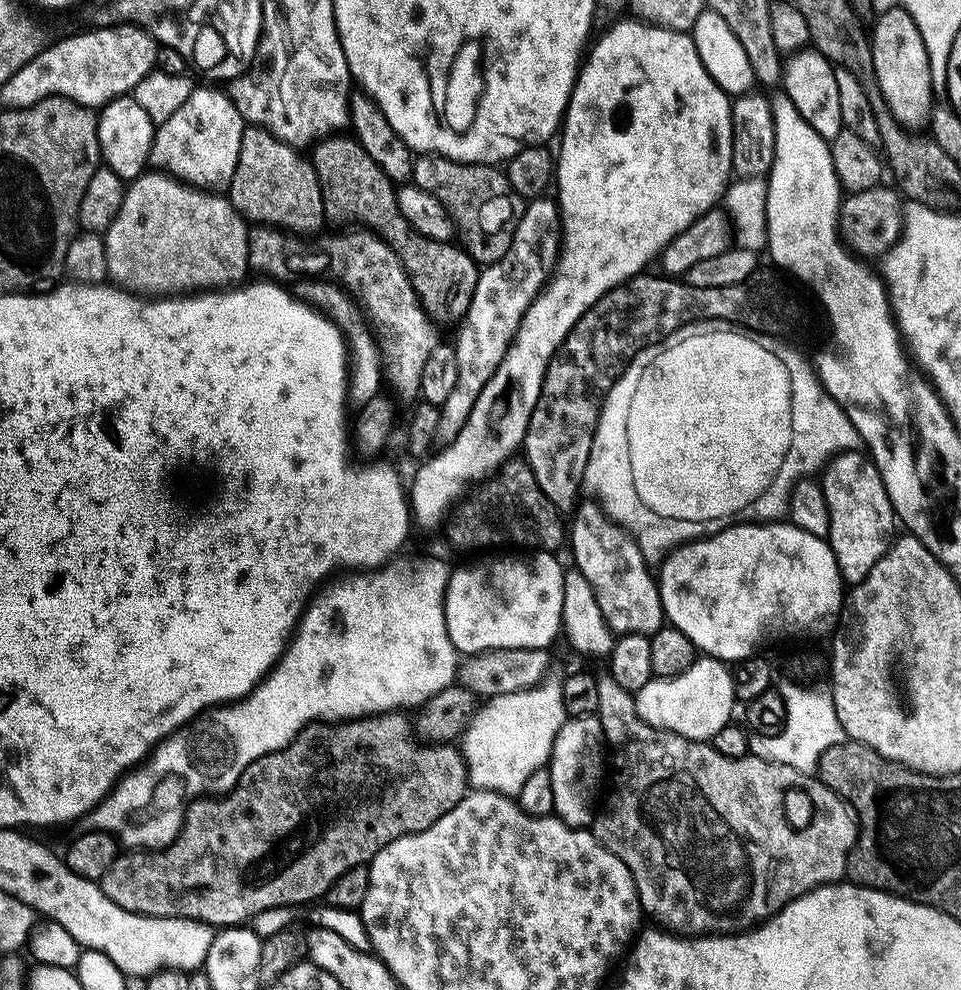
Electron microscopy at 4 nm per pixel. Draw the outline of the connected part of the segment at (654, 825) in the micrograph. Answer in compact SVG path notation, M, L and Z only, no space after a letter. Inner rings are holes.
M607 674L601 675L598 679L598 710L595 715L600 718L600 725L604 731L604 739L607 747L610 749L611 771L613 768L616 773L613 776L611 773L610 784L612 780L612 793L609 794L608 801L605 804L603 801L602 807L597 811L590 825L590 831L603 848L610 850L610 854L614 854L623 862L626 870L630 870L630 874L636 883L636 893L640 895L641 909L647 915L649 912L660 923L657 925L661 929L667 930L669 933L681 938L707 938L710 936L744 934L771 920L773 916L783 911L788 904L799 899L800 896L805 896L807 892L813 892L815 888L823 888L826 884L835 884L845 879L848 870L848 856L852 853L853 846L856 845L858 824L848 805L836 793L831 792L829 788L824 791L824 810L822 810L822 816L816 816L816 808L812 806L810 798L808 798L808 808L802 808L798 812L796 802L806 794L806 786L808 786L808 790L812 788L812 784L817 779L815 775L794 770L794 766L790 766L789 764L770 762L751 754L742 758L726 758L724 754L718 754L718 750L714 750L711 743L703 740L687 740L673 732L667 732L661 728L650 726L646 722L642 722L642 718L636 710L636 701L633 693L622 690L622 686L618 686L618 682L614 682L614 678ZM788 784L794 784L794 786L788 788L782 794L782 816L780 816L780 792ZM752 804L766 804L768 806L768 810L766 810L768 812L766 822L758 828L762 844L766 846L766 852L764 852L766 856L756 854L756 826L752 828ZM810 822L812 822L812 830L808 830L808 836L800 836L802 834L800 830L806 828ZM682 830L686 830L686 832L690 832L690 834L694 834L694 836L698 836L698 838L702 838L706 842L712 842L712 844L742 844L742 842L748 842L752 856L680 856L680 836L682 836Z

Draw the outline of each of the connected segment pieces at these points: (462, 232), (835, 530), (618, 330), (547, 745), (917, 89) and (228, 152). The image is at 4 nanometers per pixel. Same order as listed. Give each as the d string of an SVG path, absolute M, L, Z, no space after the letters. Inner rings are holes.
M424 154L413 163L412 180L416 187L438 200L452 220L455 239L477 265L497 264L506 250L510 250L510 242L514 242L516 227L524 216L526 204L499 167L463 164L447 160L445 156Z
M853 450L841 453L822 472L826 506L830 506L832 515L826 539L832 545L840 575L848 586L864 581L870 570L874 570L878 558L888 553L898 532L898 517L892 508L884 480L871 459L861 452Z
M642 274L633 276L627 283L630 285L630 300L624 298L622 306L614 306L602 312L589 308L582 318L578 318L570 334L566 334L563 342L554 349L546 366L538 402L530 414L530 422L524 435L523 459L528 461L534 478L538 478L538 486L542 486L542 494L546 494L546 498L550 498L550 502L554 502L554 506L562 514L568 514L568 511L571 513L577 507L576 495L581 495L584 487L590 446L594 446L594 434L600 421L600 410L604 407L604 400L610 394L610 390L620 381L622 374L639 352L659 346L689 327L684 314L680 314L680 327L678 326L678 312L670 312L670 308L664 306L662 294L654 296L648 290L644 290Z
M545 683L533 686L526 692L515 692L505 696L493 696L487 701L488 708L475 713L470 727L462 736L462 757L468 768L468 779L473 789L482 792L498 792L509 798L519 797L522 785L534 770L547 765L554 746L554 738L566 719L560 684Z
M892 8L875 17L876 25L870 28L872 61L882 90L882 98L893 119L905 130L929 127L934 97L930 78L930 58L926 54L926 42L914 26L914 18L904 8ZM877 19L877 20L876 20Z
M193 87L190 98L186 98L186 102L182 102L182 107L176 113L170 114L170 118L155 129L148 164L153 169L194 188L201 190L227 189L234 174L234 166L238 162L238 150L242 146L242 134L245 127L245 120L240 117L238 110L223 91L215 92L212 88Z

